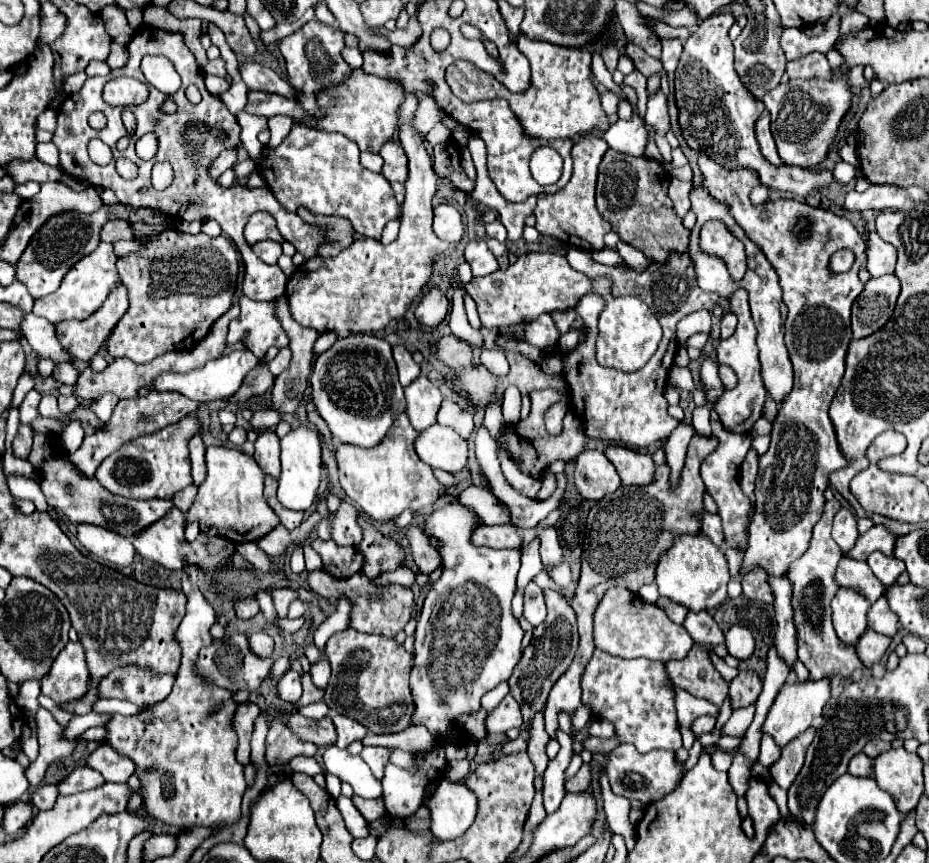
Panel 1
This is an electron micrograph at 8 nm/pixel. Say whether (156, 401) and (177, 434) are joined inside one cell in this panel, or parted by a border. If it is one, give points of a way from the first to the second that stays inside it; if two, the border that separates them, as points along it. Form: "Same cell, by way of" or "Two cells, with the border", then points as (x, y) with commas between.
Two cells, with the border (101, 463), (124, 443), (130, 442), (142, 435), (154, 434), (165, 428), (165, 426), (176, 424), (182, 419), (191, 416)

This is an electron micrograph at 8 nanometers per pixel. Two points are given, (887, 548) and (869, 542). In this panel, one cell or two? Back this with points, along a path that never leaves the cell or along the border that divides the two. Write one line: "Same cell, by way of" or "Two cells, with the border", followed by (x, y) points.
Same cell, by way of (879, 542)

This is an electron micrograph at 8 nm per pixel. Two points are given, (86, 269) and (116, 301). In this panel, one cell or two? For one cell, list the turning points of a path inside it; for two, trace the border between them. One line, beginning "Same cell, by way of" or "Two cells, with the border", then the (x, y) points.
Two cells, with the border (55, 324), (72, 319), (86, 320), (91, 314), (94, 314), (101, 308), (111, 290), (120, 283)

